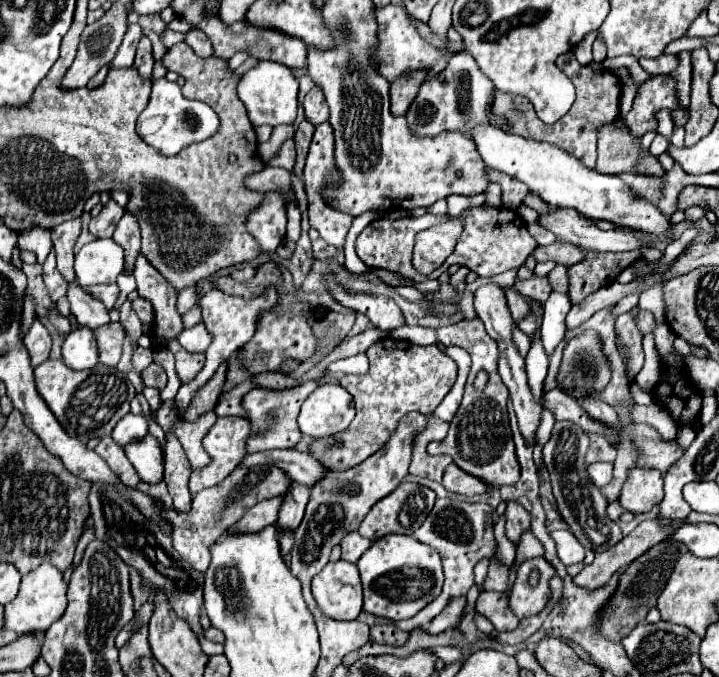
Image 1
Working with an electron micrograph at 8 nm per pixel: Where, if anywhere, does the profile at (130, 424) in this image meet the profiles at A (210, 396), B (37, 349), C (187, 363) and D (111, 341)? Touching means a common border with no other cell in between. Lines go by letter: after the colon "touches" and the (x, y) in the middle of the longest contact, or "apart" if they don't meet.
A: apart
B: apart
C: apart
D: apart

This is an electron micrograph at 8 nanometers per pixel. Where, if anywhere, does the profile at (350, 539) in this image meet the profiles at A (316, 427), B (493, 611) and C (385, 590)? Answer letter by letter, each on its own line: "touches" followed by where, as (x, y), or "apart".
A: apart
B: apart
C: touches (364, 553)

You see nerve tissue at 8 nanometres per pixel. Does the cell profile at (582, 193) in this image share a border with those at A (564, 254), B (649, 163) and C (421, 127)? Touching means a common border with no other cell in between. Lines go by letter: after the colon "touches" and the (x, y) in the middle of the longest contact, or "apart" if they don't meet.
A: apart
B: touches (604, 173)
C: touches (487, 125)

